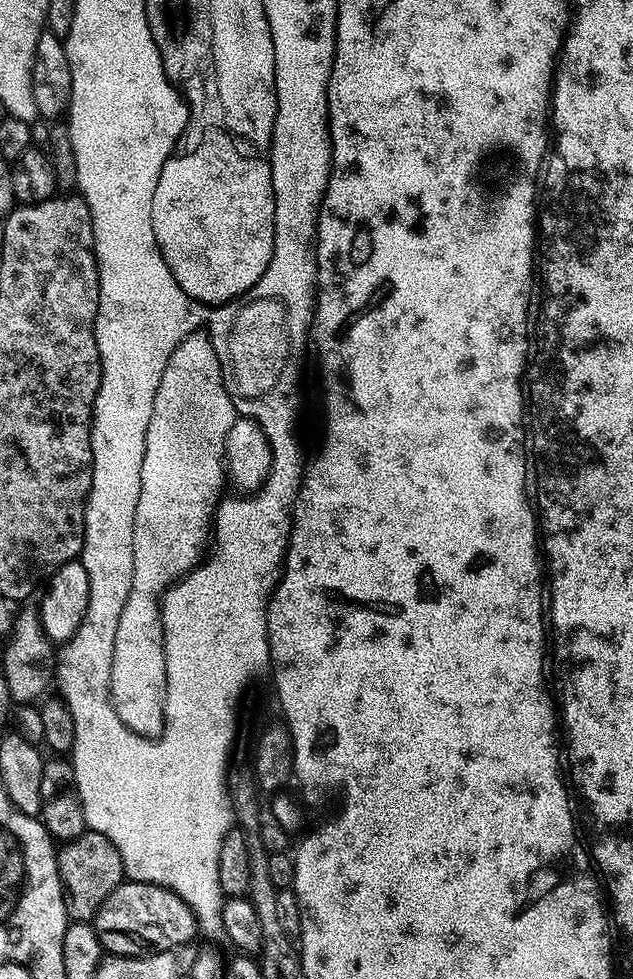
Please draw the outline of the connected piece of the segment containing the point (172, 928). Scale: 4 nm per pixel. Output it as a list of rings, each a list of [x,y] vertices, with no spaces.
[[[128,880],[110,893],[100,903],[94,917],[94,927],[100,936],[100,945],[105,953],[114,956],[142,956],[161,948],[177,948],[183,944],[192,944],[198,936],[196,919],[169,888],[157,884],[143,884],[137,880]]]

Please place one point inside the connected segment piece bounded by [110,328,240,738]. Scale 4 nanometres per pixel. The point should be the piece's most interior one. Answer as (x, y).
(183, 471)

